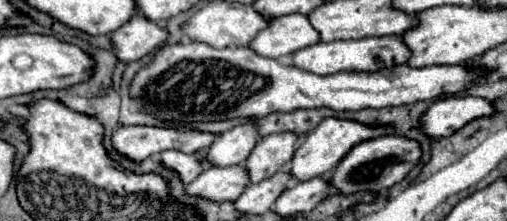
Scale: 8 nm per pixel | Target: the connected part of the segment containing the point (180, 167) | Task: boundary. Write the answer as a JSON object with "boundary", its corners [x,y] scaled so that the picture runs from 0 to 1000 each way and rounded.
{"boundary":[[[327,679],[316,697],[316,733],[331,760],[331,769],[343,769],[359,833],[375,833],[379,814],[391,805],[391,787],[406,760],[406,742],[398,742],[398,697],[363,697],[363,688],[351,688],[351,679]]]}

